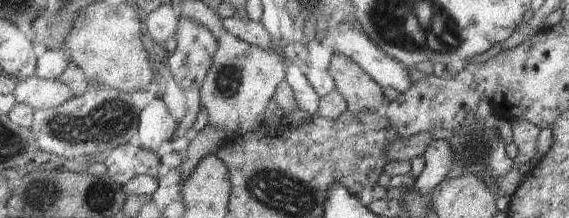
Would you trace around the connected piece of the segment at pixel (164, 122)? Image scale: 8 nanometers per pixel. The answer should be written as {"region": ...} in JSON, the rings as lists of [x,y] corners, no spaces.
{"region":[[[157,92],[140,114],[139,132],[134,141],[146,150],[156,152],[160,144],[175,138],[178,120],[168,112],[166,102]]]}

